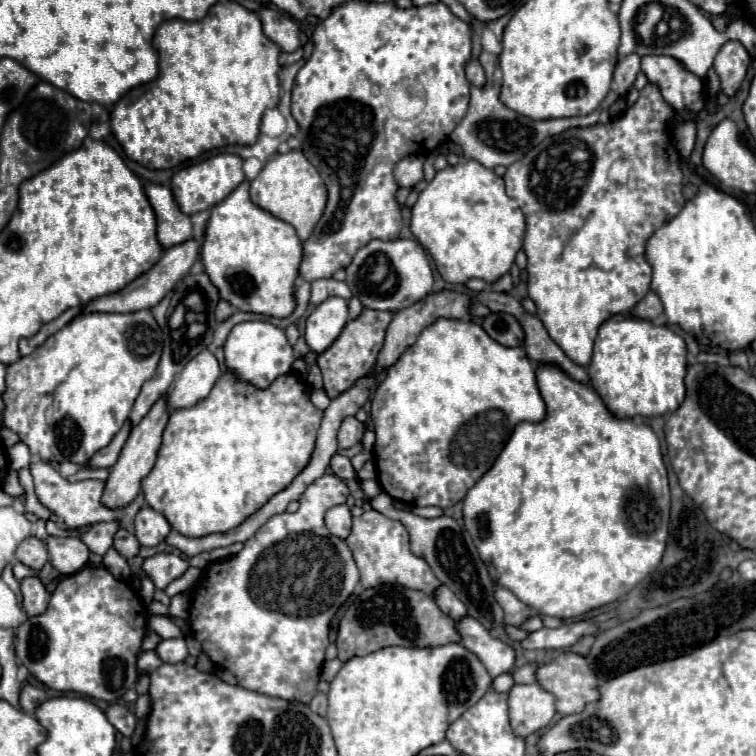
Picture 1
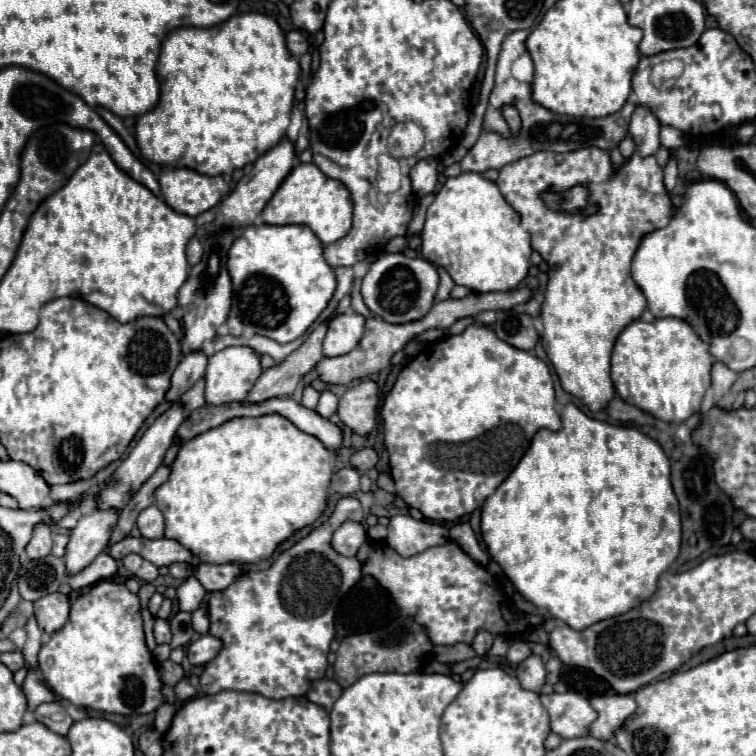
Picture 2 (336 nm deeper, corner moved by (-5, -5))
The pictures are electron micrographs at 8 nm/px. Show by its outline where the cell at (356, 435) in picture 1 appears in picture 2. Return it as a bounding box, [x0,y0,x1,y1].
[339,381,379,435]

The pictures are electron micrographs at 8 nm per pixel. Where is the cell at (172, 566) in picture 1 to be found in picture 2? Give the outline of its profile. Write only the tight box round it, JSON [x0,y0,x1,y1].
[193,563,245,591]

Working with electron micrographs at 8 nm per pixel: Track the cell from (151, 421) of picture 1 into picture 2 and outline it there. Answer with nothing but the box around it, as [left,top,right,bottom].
[65,511,117,575]

